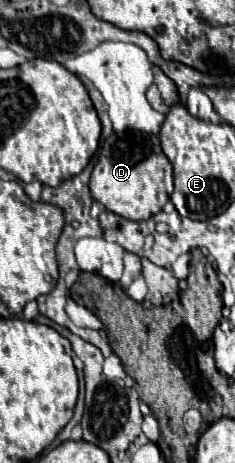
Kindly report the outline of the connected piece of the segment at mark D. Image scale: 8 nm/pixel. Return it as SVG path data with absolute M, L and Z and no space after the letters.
M139 131L109 135L99 149L89 189L95 201L103 203L107 211L125 219L143 221L159 213L173 191L173 167L161 151L159 137Z

